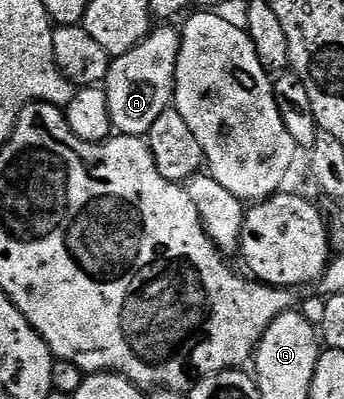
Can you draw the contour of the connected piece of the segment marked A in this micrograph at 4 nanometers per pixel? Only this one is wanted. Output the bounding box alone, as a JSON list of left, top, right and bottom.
[105,27,181,138]

